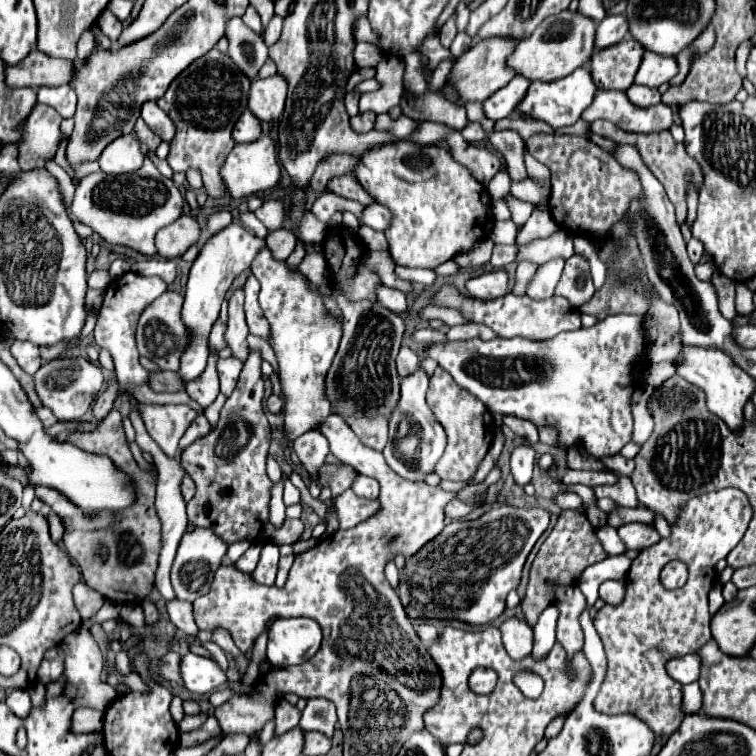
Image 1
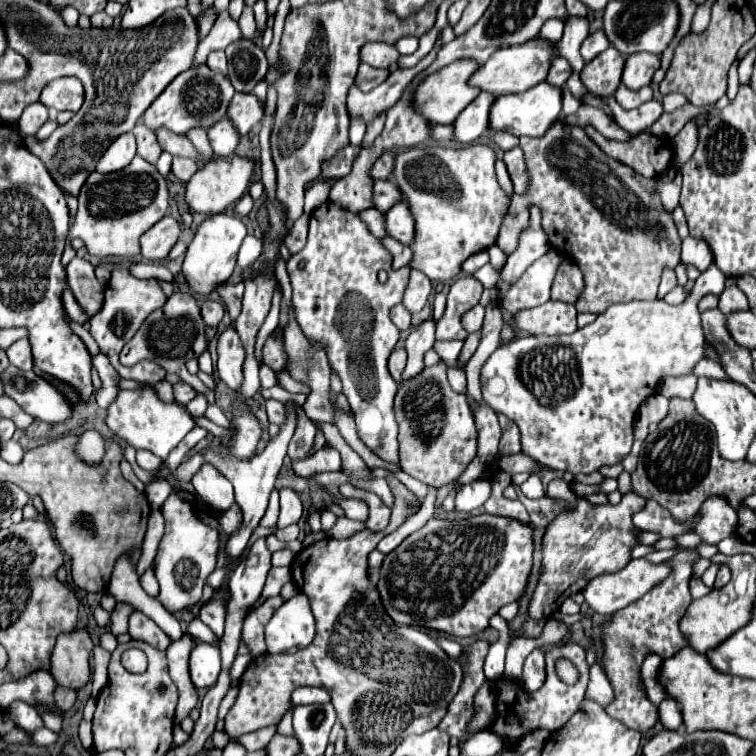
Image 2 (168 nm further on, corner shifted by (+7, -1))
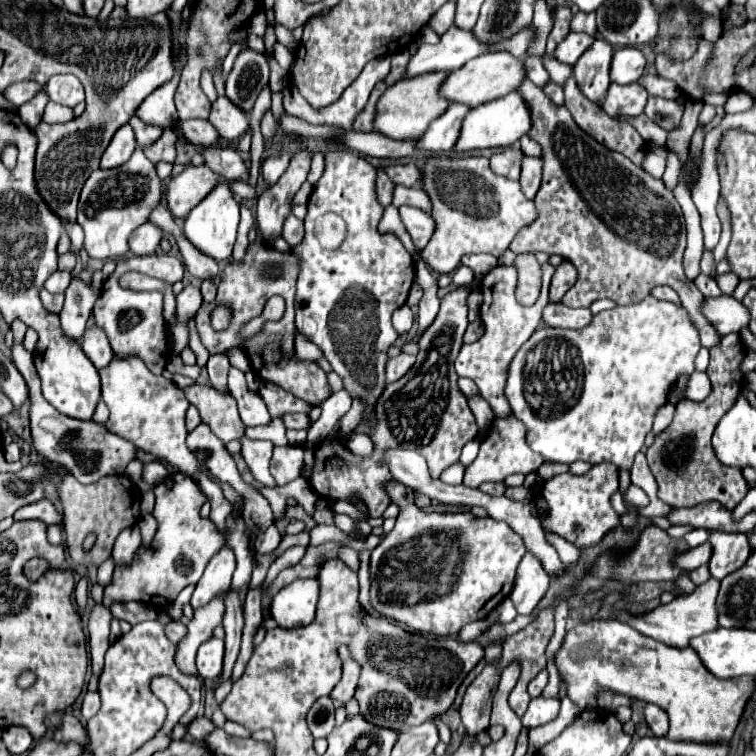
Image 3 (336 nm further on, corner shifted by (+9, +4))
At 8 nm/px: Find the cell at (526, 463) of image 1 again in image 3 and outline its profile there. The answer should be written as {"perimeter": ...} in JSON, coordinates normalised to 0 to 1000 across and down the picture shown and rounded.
{"perimeter":[[[657,351],[652,353],[634,374],[634,382],[639,388],[639,403],[636,403],[636,425],[642,430],[642,440],[634,451],[623,456],[612,456],[607,464],[607,472],[602,478],[602,488],[607,499],[620,499],[631,507],[636,522],[644,528],[649,541],[655,544],[655,552],[673,552],[673,530],[668,525],[668,504],[671,504],[671,488],[673,478],[681,472],[684,462],[705,443],[705,438],[716,427],[718,406],[726,401],[726,374],[734,361],[731,351],[718,351],[718,382],[713,390],[713,398],[705,406],[684,403],[681,396],[681,372],[684,372],[684,356],[676,351]]]}

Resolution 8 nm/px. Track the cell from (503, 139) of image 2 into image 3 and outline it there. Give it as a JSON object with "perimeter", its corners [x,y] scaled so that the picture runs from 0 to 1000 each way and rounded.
{"perimeter":[[[694,179],[689,183],[689,198],[698,206],[713,208],[717,205],[716,193],[704,185],[698,179]]]}

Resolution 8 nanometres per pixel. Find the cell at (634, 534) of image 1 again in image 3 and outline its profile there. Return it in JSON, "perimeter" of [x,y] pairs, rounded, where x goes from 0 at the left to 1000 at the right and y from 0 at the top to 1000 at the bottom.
{"perimeter":[[[940,702],[938,718],[943,721],[943,737],[939,738],[937,747],[938,755],[940,763],[951,769],[964,758],[975,755],[978,750],[983,750],[993,734],[993,724],[983,705]]]}

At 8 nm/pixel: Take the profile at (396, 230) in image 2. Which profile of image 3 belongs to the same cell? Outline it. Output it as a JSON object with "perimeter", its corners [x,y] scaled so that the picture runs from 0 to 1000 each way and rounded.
{"perimeter":[[[528,274],[528,282],[530,282],[530,290],[546,316],[546,321],[552,324],[552,329],[560,329],[570,311],[573,311],[573,287],[557,276],[549,276],[549,274]]]}

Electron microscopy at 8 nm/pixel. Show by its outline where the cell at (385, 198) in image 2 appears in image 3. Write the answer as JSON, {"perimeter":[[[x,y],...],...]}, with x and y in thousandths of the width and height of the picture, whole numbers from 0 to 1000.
{"perimeter":[[[525,245],[522,253],[520,253],[520,271],[522,271],[522,274],[544,271],[544,274],[560,276],[560,279],[565,279],[565,282],[570,279],[567,258],[565,258],[560,250],[552,250],[552,247],[530,247],[530,245]]]}

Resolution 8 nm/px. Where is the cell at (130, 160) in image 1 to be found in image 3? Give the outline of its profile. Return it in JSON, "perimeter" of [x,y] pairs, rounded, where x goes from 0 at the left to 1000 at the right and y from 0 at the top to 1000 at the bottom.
{"perimeter":[[[163,165],[160,171],[155,171],[155,176],[149,179],[149,187],[139,197],[134,208],[134,224],[149,224],[149,221],[163,218],[165,213],[171,213],[179,194],[181,189],[179,189],[176,171],[171,165]]]}

